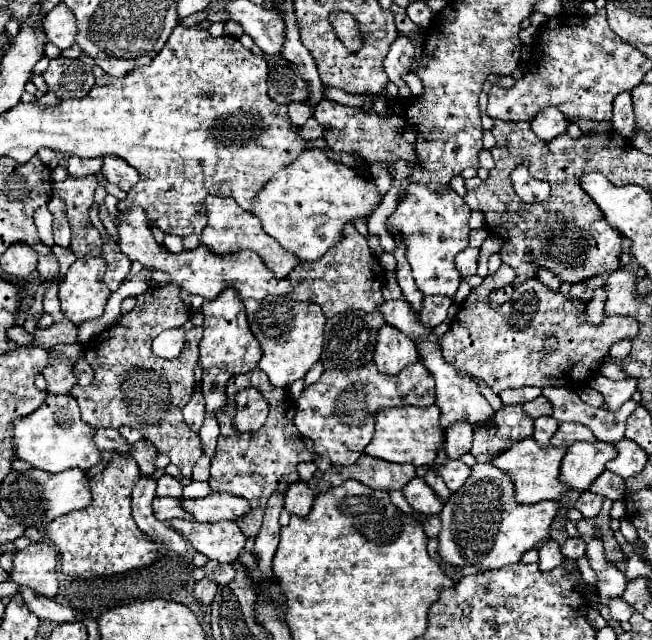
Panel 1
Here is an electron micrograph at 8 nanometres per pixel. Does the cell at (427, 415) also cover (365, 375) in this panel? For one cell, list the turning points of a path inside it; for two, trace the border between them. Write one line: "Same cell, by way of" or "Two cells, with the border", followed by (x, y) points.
Two cells, with the border (363, 454), (374, 435), (376, 416), (380, 410), (396, 406), (412, 405), (422, 407), (435, 405)

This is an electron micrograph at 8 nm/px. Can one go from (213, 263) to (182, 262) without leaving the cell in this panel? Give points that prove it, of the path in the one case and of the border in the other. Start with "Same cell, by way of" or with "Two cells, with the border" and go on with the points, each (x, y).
Same cell, by way of (200, 263), (190, 256)

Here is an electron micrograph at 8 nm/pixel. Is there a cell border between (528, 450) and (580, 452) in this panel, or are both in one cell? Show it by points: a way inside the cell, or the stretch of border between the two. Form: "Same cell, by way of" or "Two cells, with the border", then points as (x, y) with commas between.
Two cells, with the border (567, 447), (566, 455), (564, 456), (564, 459), (562, 460), (560, 466), (559, 479), (562, 481), (562, 484), (567, 484), (567, 487), (569, 489)

